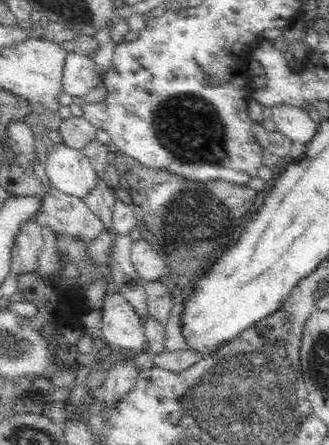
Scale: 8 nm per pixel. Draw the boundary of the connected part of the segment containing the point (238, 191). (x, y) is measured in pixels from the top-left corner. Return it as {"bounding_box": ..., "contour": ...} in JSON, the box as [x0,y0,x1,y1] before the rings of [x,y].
{"bounding_box":[115,150,258,294],"contour":[[[116,150],[115,169],[120,175],[121,187],[131,196],[132,201],[142,208],[146,229],[152,233],[162,249],[168,278],[188,294],[204,271],[210,271],[210,261],[214,253],[224,253],[228,247],[236,245],[244,226],[255,214],[254,205],[258,193],[247,185],[233,184],[224,180],[200,182],[187,180],[169,171],[148,167],[134,158]]]}

